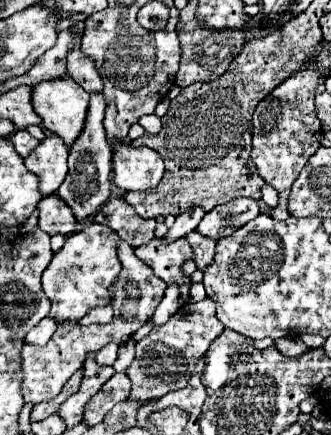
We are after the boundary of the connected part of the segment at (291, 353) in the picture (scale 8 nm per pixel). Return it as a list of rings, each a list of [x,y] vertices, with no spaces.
[[[276,339],[276,341],[274,341],[274,347],[276,347],[282,355],[288,355],[288,357],[298,357],[298,355],[310,351],[300,339]]]

